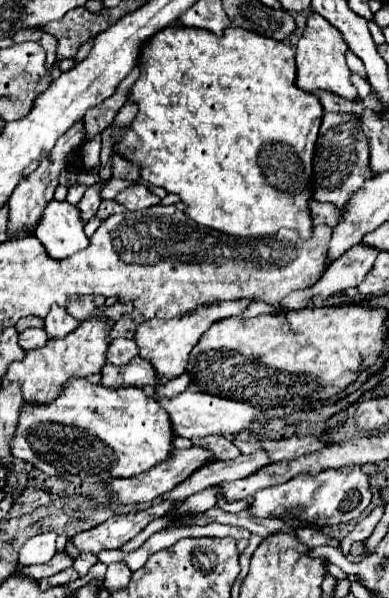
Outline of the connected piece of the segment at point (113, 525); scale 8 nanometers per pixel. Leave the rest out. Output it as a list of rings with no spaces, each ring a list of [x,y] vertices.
[[[163,501],[145,511],[137,511],[129,515],[115,515],[89,531],[73,535],[71,541],[79,551],[99,553],[103,549],[119,549],[129,539],[133,539],[139,531],[143,531],[149,521],[163,517],[171,509],[171,505],[173,505],[171,501]]]

